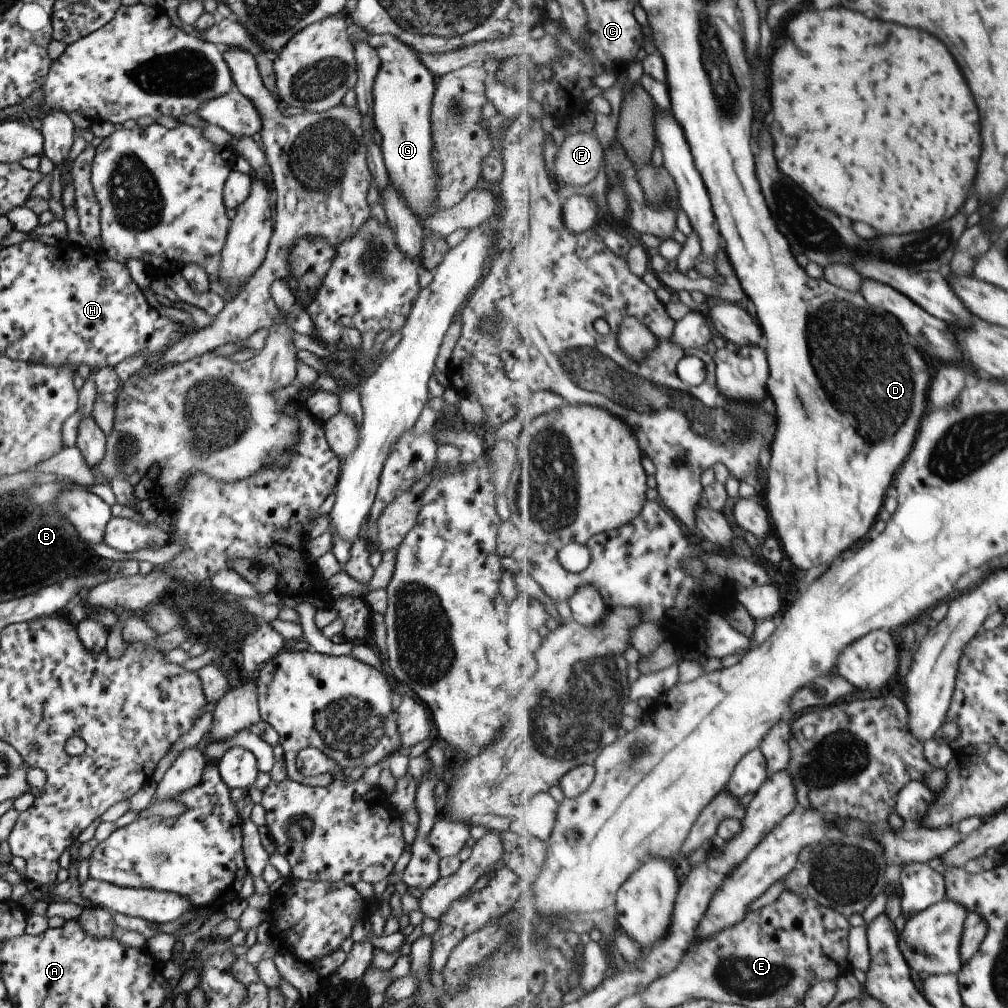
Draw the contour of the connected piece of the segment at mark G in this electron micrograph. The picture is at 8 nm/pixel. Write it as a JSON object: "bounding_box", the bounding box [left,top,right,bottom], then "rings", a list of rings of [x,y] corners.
{"bounding_box":[365,35,437,222],"rings":[[[369,35],[365,37],[367,44],[375,49],[380,57],[380,65],[375,73],[371,88],[372,114],[374,128],[380,141],[380,150],[386,168],[389,185],[406,200],[406,205],[413,211],[419,222],[423,217],[437,211],[436,201],[436,167],[430,157],[432,136],[430,129],[430,104],[434,93],[434,84],[437,80],[429,69],[421,62],[417,52],[402,40],[394,36]]]}

